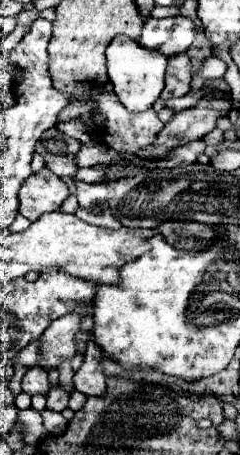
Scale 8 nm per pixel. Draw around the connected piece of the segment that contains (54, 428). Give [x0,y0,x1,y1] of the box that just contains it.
[41,411,67,435]

